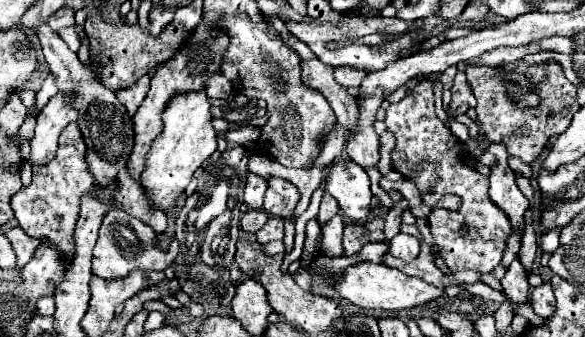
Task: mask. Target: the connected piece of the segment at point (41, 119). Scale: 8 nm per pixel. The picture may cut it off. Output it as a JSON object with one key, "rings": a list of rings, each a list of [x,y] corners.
{"rings":[[[60,93],[52,97],[36,119],[36,129],[30,141],[30,155],[28,155],[28,163],[32,167],[46,165],[54,159],[62,127],[66,127],[70,121],[76,121],[78,117],[78,113],[72,107],[68,107],[68,101],[62,97],[64,95]]]}

